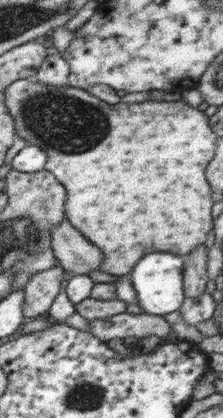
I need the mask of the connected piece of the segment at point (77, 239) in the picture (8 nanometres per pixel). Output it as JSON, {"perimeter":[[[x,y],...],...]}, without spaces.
{"perimeter":[[[63,220],[51,229],[51,248],[58,265],[73,275],[88,275],[92,270],[100,270],[102,252],[90,244],[72,224]]]}

